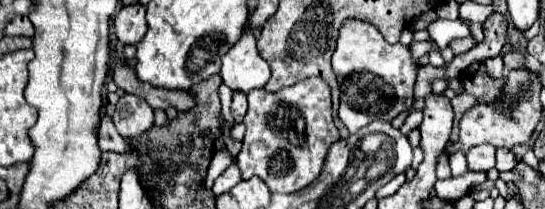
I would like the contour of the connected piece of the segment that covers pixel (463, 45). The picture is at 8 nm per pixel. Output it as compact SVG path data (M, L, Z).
M464 37L464 39L454 39L454 41L450 43L450 47L454 49L454 55L466 53L466 51L470 51L470 49L472 49L474 45L476 45L476 39L472 39L472 37Z

